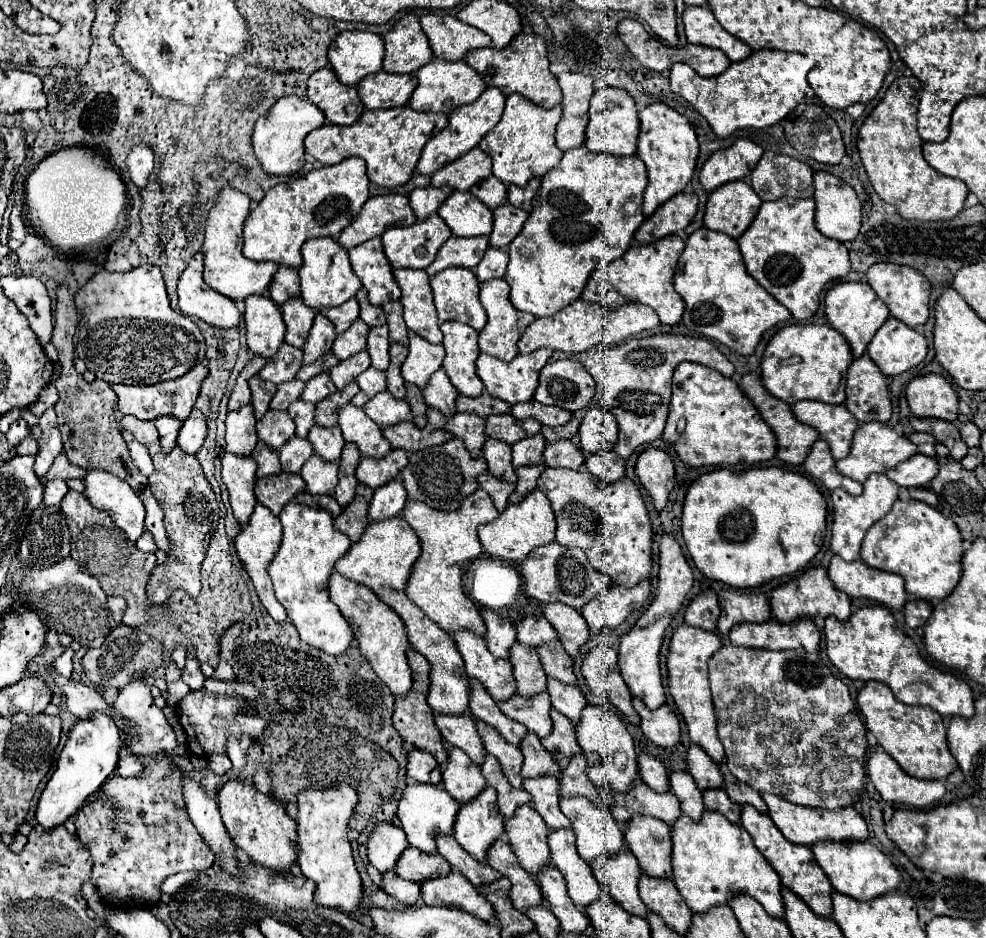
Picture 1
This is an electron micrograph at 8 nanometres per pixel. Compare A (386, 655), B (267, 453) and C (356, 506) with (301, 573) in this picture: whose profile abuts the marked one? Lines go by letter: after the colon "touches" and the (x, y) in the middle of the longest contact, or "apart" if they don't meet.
A: touches (337, 606)
B: apart
C: touches (341, 531)

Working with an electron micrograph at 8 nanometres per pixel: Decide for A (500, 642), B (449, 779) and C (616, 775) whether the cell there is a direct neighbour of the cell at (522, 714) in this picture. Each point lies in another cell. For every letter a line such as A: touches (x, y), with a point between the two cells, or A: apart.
A: apart
B: apart
C: apart

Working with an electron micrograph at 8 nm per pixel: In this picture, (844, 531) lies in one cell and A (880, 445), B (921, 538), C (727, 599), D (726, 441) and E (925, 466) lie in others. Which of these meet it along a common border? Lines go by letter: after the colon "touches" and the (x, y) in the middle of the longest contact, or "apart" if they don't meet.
A: touches (874, 473)
B: touches (874, 523)
C: apart
D: apart
E: touches (892, 480)

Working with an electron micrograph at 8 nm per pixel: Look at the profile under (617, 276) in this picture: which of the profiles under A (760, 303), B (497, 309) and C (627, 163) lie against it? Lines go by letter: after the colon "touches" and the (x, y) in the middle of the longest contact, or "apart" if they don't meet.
A: touches (673, 281)
B: apart
C: touches (607, 263)

